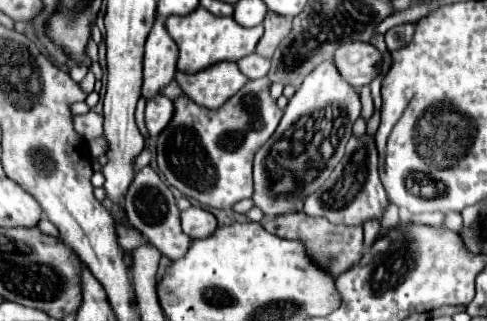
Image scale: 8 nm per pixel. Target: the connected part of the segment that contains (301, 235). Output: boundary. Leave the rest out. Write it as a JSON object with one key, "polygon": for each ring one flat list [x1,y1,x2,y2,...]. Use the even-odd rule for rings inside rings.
{"polygon":[[289,213,285,217,273,217,265,223,265,229,277,237,283,239,297,239,305,245,307,257,325,273,329,273,333,279,357,265,357,261,363,257,363,229,349,229,345,225,333,225,329,221,323,221,321,217,313,219,305,213]]}

